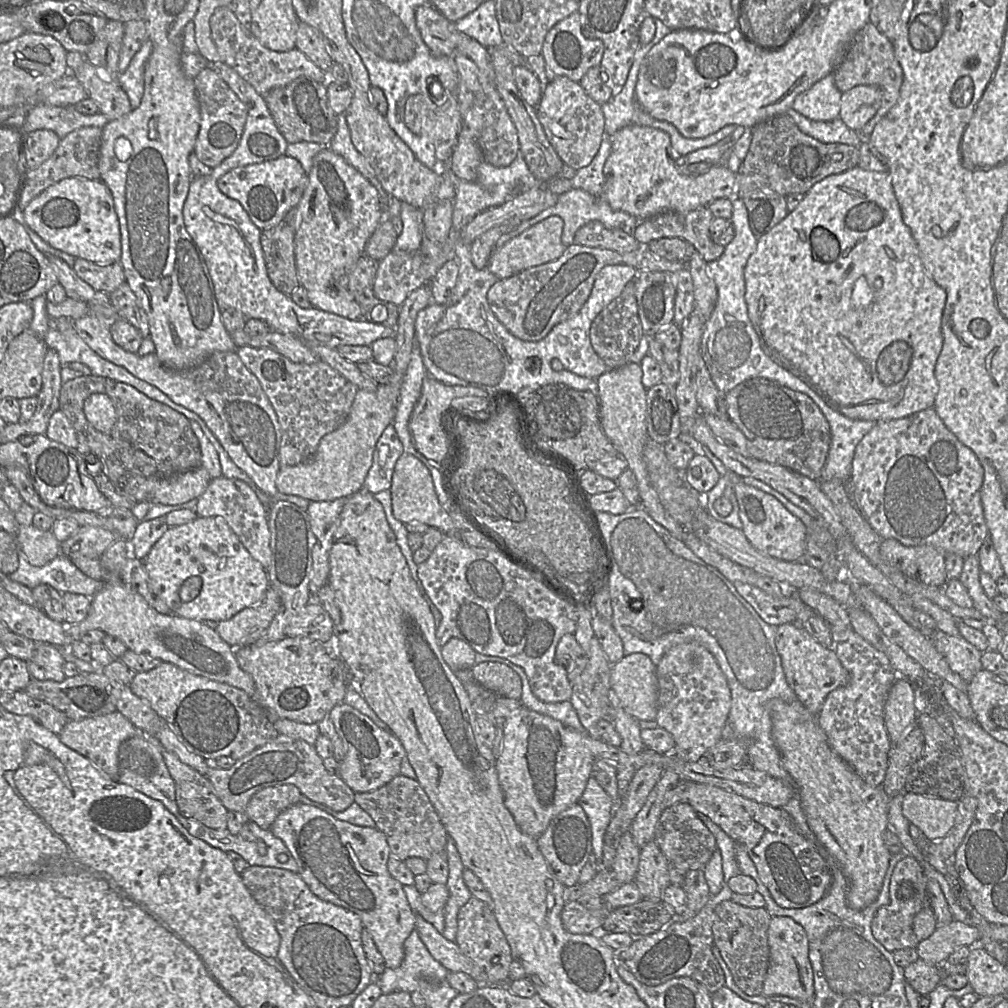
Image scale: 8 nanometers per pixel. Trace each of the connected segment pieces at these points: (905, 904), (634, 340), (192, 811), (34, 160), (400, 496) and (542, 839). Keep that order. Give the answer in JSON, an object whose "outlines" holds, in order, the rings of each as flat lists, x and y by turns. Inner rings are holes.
{"outlines":[[[909,855,900,860,894,867,890,880,889,903,881,906,872,922,872,934,888,951,902,948,916,948,919,944,913,931,913,921,927,900,927,878,921,863]],[[631,280,621,294,605,307,593,320,590,328,590,341,596,354,612,370,629,363,629,359,643,336,638,316,635,283]],[[165,749,162,756,175,784,179,813,209,828,227,829,228,810,217,797,209,779]],[[36,130,27,134,24,139,24,150,28,167,35,169,49,159,60,140,51,130]],[[403,453,397,460,390,487,392,513,403,524,420,522,440,530,445,536,457,536,457,529,449,513,438,501,433,480,427,466,413,455]],[[573,804,552,819,546,830,536,839,553,875,565,887,578,883,580,872,592,852,591,828,583,808]]]}

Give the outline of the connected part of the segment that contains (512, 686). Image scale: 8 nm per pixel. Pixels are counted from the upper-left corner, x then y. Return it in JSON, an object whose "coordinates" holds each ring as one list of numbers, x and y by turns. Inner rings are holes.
{"coordinates":[[482,662,471,667,474,679,484,688,510,699,520,699,521,680,509,667]]}

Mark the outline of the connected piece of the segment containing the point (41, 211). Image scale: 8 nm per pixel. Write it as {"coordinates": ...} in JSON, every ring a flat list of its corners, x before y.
{"coordinates":[[79,177,63,179,34,198,21,215,28,228,58,250,99,265,120,262,119,220,112,193,101,180]]}

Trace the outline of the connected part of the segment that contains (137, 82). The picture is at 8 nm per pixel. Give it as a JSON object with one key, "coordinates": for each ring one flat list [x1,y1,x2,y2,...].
{"coordinates":[[144,42,126,71,119,75,118,82,127,94,132,110,139,108,142,101,145,90,145,66,152,50,152,42]]}

